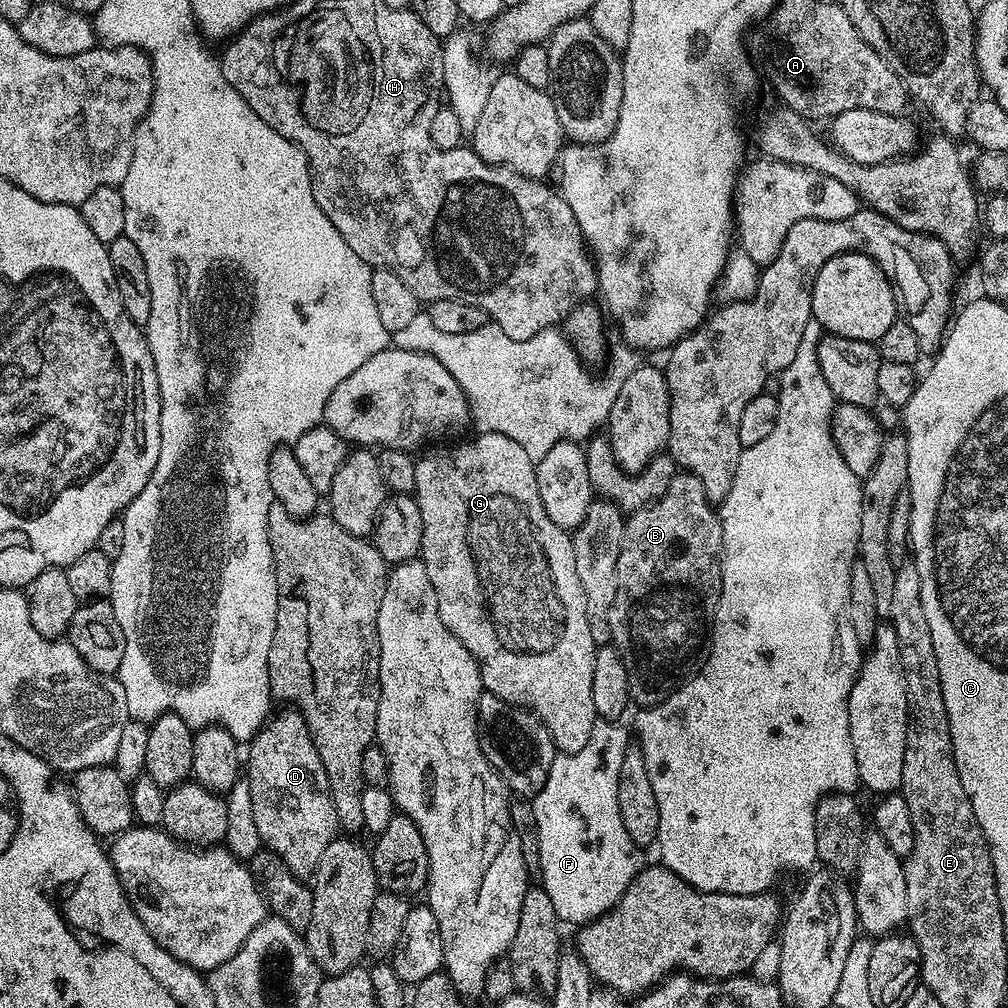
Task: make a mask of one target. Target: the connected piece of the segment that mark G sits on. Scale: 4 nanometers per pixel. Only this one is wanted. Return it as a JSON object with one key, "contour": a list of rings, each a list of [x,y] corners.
{"contour":[[[480,432],[473,440],[467,440],[456,442],[453,448],[436,446],[428,450],[433,452],[425,451],[425,456],[416,460],[414,470],[414,495],[418,510],[422,514],[422,546],[419,559],[423,560],[426,566],[426,574],[430,574],[430,582],[434,582],[434,594],[438,594],[438,614],[442,622],[446,622],[446,630],[450,630],[450,634],[454,634],[458,642],[462,642],[462,646],[466,646],[466,650],[470,650],[476,660],[476,665],[480,668],[480,683],[485,693],[527,708],[544,723],[546,730],[550,730],[552,740],[561,753],[577,752],[582,750],[582,746],[586,746],[586,742],[590,742],[590,734],[598,718],[594,710],[593,693],[594,658],[598,645],[590,634],[590,622],[586,618],[586,598],[582,582],[578,582],[578,570],[574,570],[572,537],[565,529],[550,522],[550,514],[546,514],[546,506],[542,506],[542,498],[538,494],[536,464],[530,454],[526,454],[526,450],[522,450],[522,446],[514,442],[514,438],[506,438],[493,432]]]}

